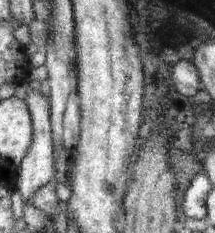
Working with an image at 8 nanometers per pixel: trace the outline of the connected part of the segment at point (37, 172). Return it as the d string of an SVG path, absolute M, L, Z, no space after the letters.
M29 80L22 84L26 86L26 96L24 102L28 104L28 111L32 118L32 146L26 152L20 167L17 169L17 187L16 190L21 194L22 201L26 205L32 204L32 198L35 192L55 179L55 155L53 152L52 126L50 121L49 101L40 91L32 90L29 86Z

